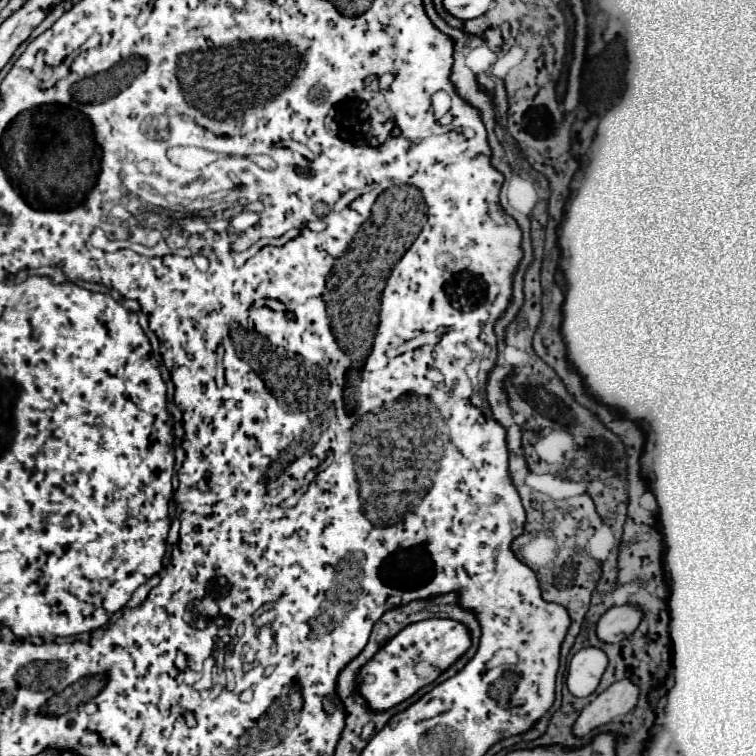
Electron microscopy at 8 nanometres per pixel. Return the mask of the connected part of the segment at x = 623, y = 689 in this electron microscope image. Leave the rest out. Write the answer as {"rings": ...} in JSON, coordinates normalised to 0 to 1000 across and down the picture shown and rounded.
{"rings":[[[819,899],[808,905],[798,918],[792,918],[779,934],[771,937],[758,960],[758,971],[771,976],[782,966],[790,966],[792,960],[811,955],[813,950],[827,947],[840,937],[843,923],[845,910],[835,899]]]}

